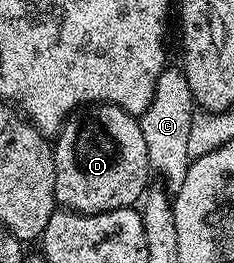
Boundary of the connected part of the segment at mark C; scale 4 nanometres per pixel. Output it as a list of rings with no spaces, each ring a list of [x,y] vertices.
[[[173,65],[166,66],[155,87],[151,105],[147,105],[147,109],[139,118],[143,129],[143,141],[147,141],[149,166],[154,172],[161,171],[162,177],[165,178],[164,186],[173,193],[177,192],[179,185],[183,185],[183,177],[187,177],[187,169],[191,162],[187,153],[187,141],[190,138],[194,112],[191,85],[187,85],[184,70],[177,68],[176,71]]]

